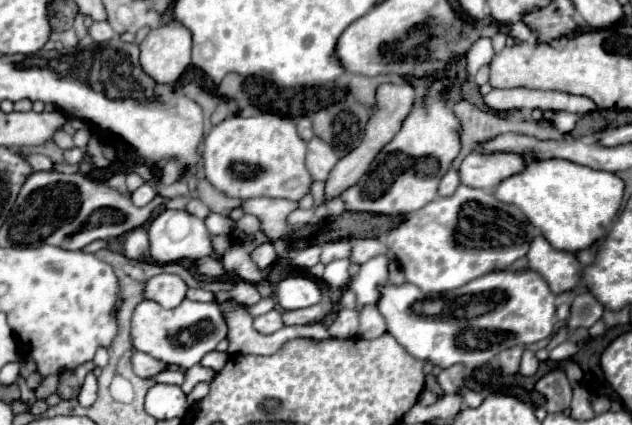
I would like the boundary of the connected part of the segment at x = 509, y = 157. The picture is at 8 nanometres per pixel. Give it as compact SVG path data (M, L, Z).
M468 154L460 164L460 182L480 190L496 188L504 178L520 172L528 162L518 154Z

